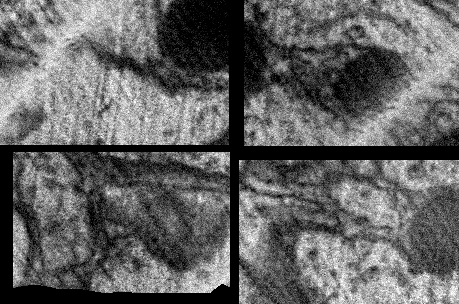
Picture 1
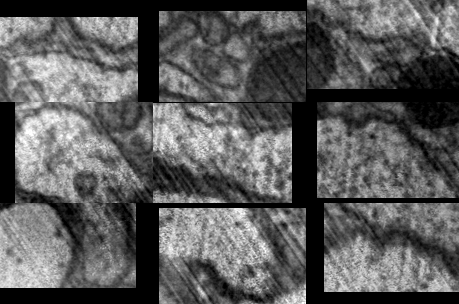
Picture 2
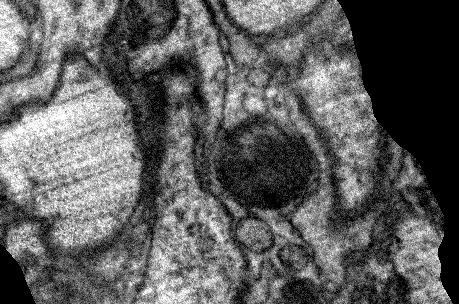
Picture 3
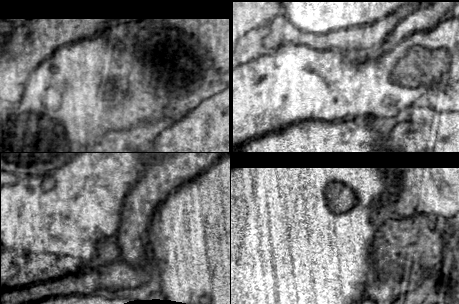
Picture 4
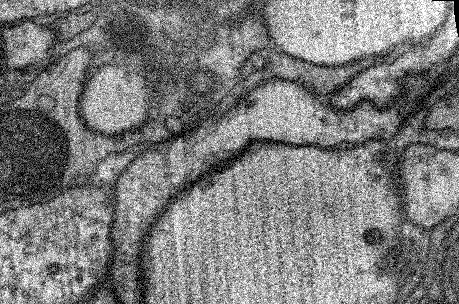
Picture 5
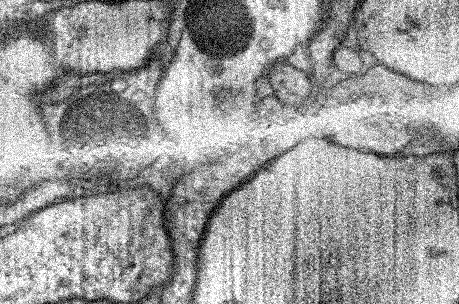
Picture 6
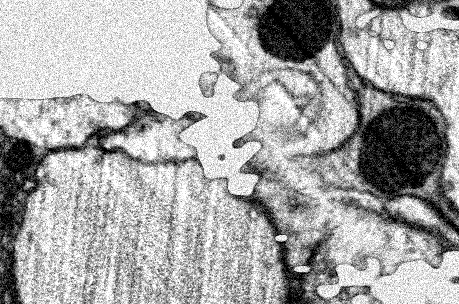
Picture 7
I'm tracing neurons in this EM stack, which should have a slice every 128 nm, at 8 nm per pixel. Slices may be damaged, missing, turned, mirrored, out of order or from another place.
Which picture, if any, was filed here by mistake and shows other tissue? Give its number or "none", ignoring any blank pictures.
none

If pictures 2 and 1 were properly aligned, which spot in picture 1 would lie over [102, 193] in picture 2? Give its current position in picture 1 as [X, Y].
[26, 172]

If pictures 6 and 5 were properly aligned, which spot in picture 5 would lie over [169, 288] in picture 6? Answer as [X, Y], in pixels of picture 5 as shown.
[119, 291]

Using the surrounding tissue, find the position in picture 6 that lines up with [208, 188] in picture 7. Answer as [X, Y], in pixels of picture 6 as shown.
[284, 180]

